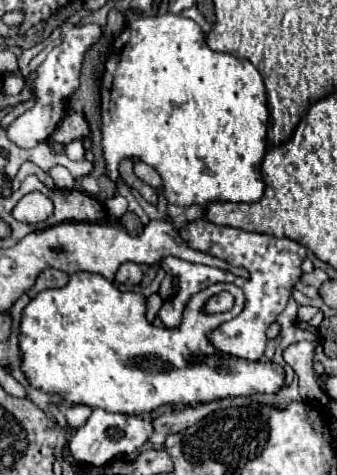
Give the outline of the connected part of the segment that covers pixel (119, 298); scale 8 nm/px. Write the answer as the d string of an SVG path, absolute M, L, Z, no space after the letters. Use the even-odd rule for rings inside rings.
M77 272L71 276L69 284L65 288L57 288L57 290L43 290L39 292L23 310L21 314L21 324L19 324L19 350L21 350L21 372L27 376L29 384L41 392L47 392L47 394L59 394L65 402L69 404L85 404L89 408L103 408L107 412L121 412L121 414L143 414L143 412L149 412L149 410L157 410L161 406L167 406L167 404L197 404L197 402L211 402L211 400L217 400L217 398L225 398L225 396L251 396L255 392L277 392L281 386L283 386L283 378L285 378L285 372L279 364L273 364L273 362L249 362L249 360L241 360L241 358L233 358L233 356L227 356L227 354L221 354L217 352L209 342L207 342L207 334L211 330L215 330L217 326L221 326L221 322L225 320L231 320L235 318L241 310L243 310L243 304L245 304L245 296L243 296L243 290L235 284L213 284L209 288L205 288L203 292L199 292L197 296L193 296L193 300L187 304L185 308L185 314L183 314L183 324L181 328L177 330L167 330L167 328L155 328L153 324L147 322L145 318L145 296L143 294L135 294L135 292L119 292L109 280L105 280L103 276L99 274L89 274L89 272ZM221 292L231 292L233 298L235 298L235 306L229 310L229 312L221 312L221 314L213 314L213 312L205 312L205 304L221 294Z

